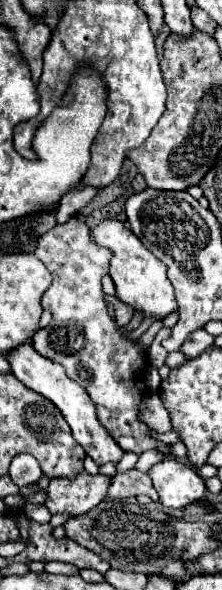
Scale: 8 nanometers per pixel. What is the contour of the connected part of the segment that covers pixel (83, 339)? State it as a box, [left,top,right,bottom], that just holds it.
[35,217,163,455]

